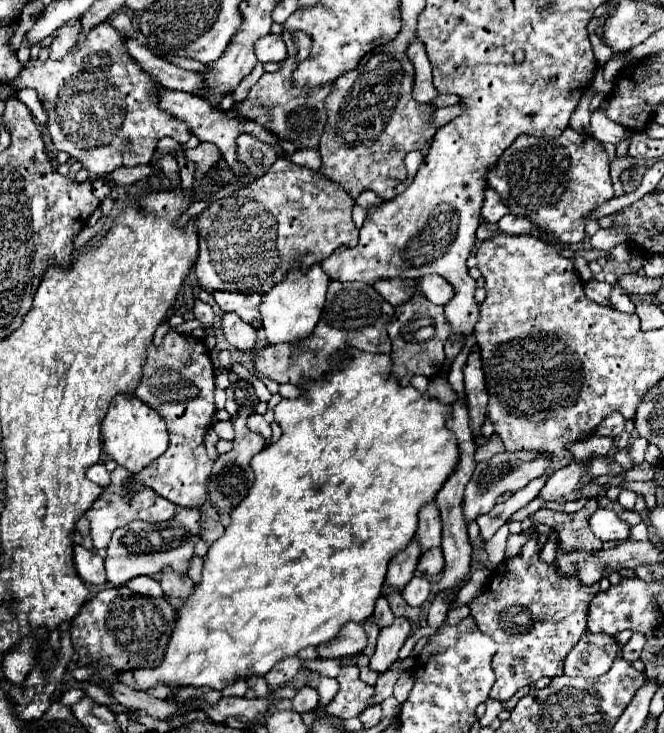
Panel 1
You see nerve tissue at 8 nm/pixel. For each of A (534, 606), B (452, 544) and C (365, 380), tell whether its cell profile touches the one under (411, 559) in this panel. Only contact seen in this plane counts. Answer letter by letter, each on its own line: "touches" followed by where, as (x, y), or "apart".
A: apart
B: apart
C: touches (389, 562)

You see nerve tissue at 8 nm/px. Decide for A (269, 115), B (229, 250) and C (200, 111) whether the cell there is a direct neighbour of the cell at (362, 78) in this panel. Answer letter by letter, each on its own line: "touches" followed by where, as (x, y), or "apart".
A: touches (326, 115)
B: touches (338, 184)
C: apart

